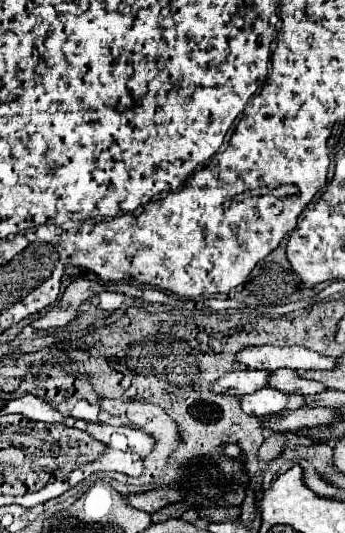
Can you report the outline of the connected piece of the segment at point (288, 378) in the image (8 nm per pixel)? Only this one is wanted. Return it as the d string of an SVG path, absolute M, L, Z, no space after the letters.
M274 370L270 372L272 378L268 378L268 386L286 392L286 394L302 394L302 396L310 396L310 394L318 394L324 390L324 386L320 382L314 380L304 380L300 378L294 370Z

